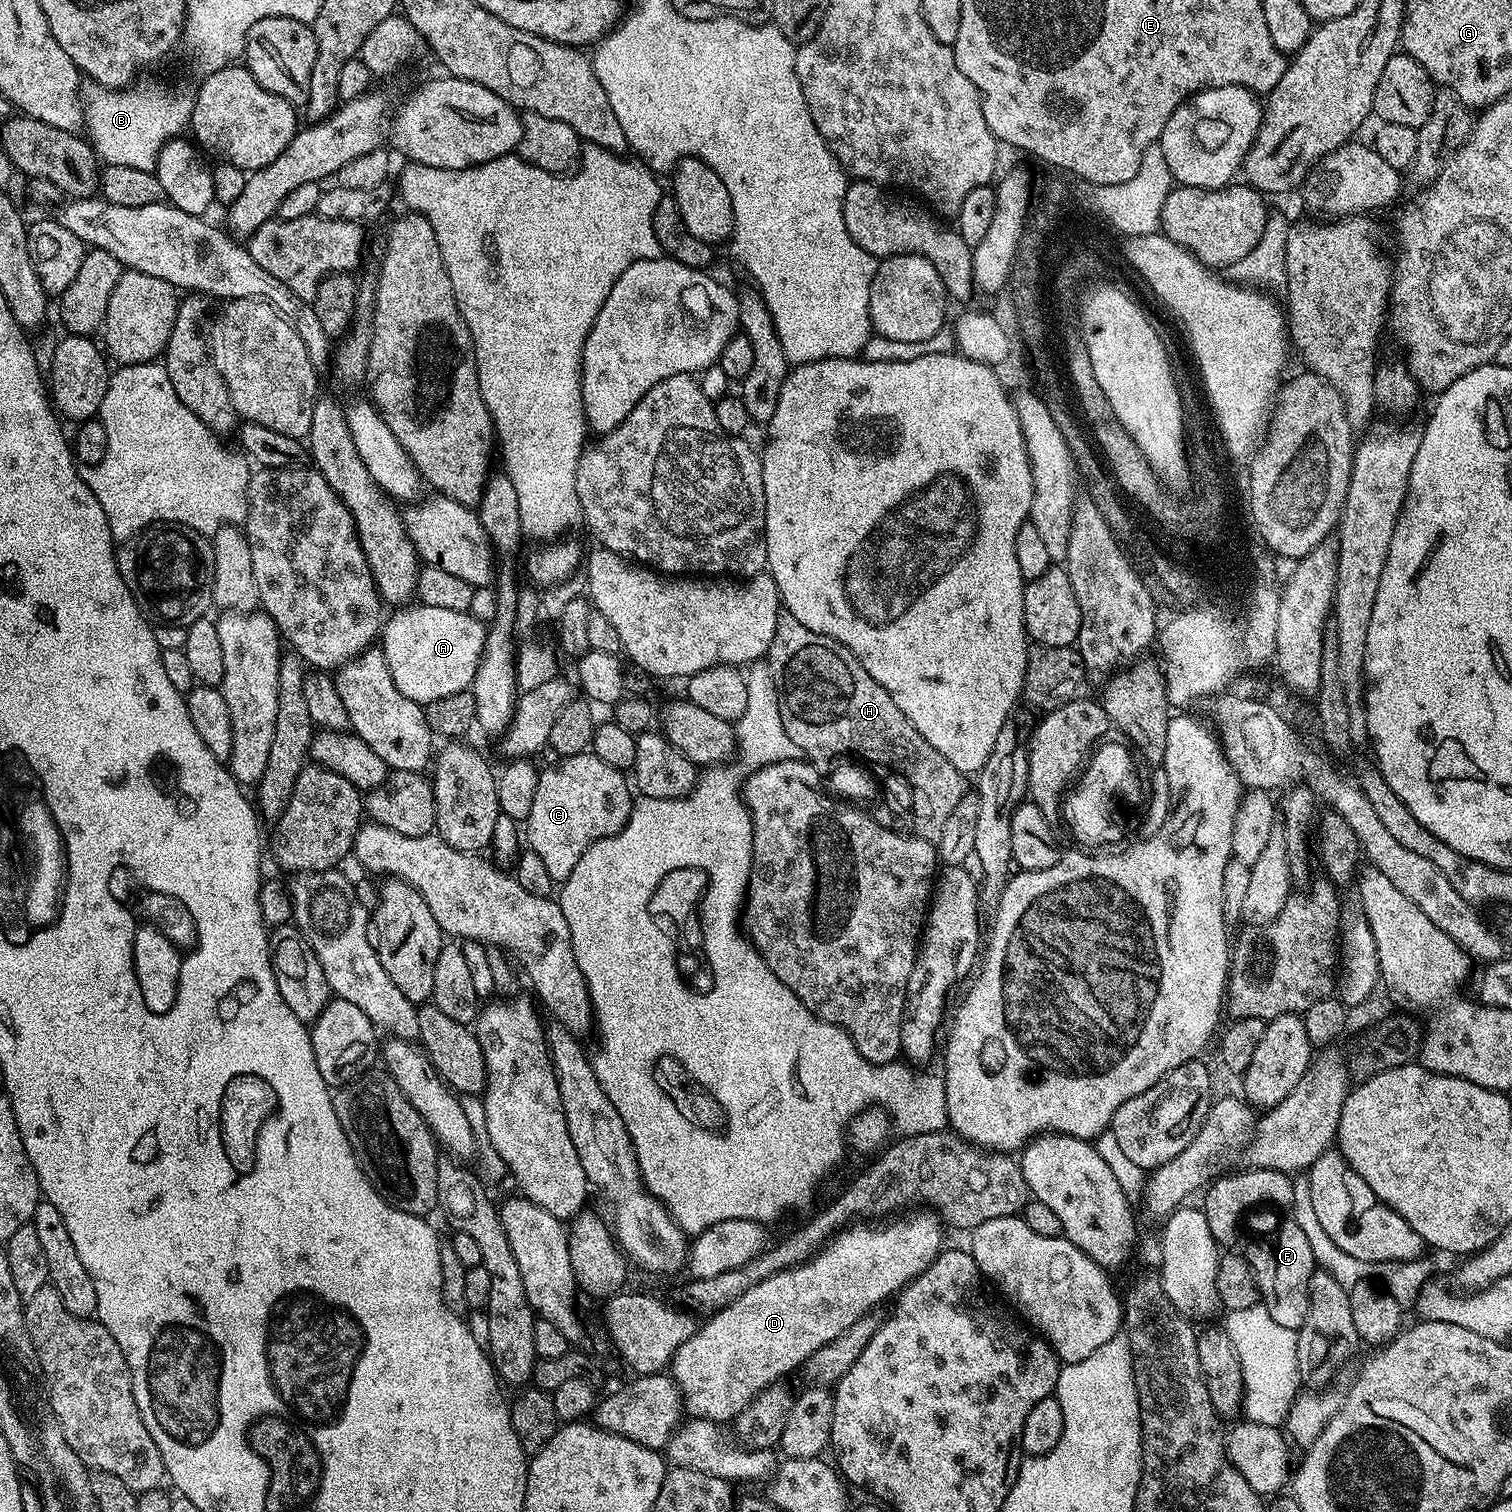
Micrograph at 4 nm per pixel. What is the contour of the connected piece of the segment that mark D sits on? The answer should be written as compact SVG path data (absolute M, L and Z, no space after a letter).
M912 1210L897 1215L891 1222L880 1222L877 1228L868 1224L871 1223L853 1223L837 1232L804 1264L758 1282L758 1286L746 1290L746 1294L730 1306L711 1313L710 1318L705 1319L708 1321L705 1324L703 1321L696 1333L678 1346L670 1365L670 1375L680 1388L689 1417L717 1422L735 1421L736 1416L764 1388L783 1381L783 1376L795 1368L797 1371L806 1358L814 1354L814 1350L822 1350L826 1342L834 1342L834 1338L850 1330L858 1318L876 1310L883 1300L891 1301L903 1292L904 1287L924 1273L942 1251L940 1243L944 1240L945 1225L935 1211Z

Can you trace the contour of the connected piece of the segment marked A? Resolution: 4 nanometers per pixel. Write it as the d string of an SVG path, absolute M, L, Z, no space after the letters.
M419 602L393 612L382 624L382 647L394 686L421 706L434 702L434 698L446 698L446 694L469 691L484 653L486 624L469 611L441 610Z

